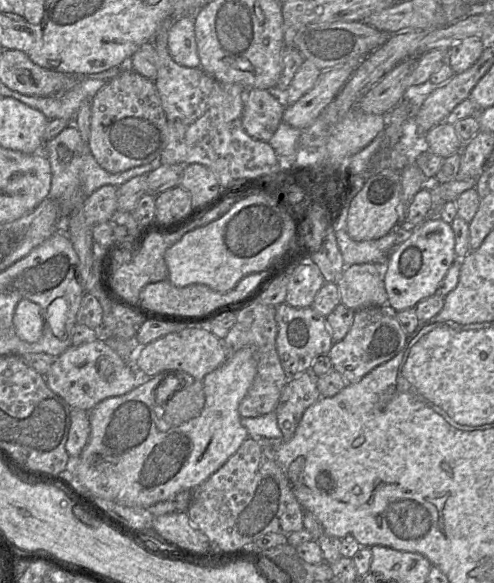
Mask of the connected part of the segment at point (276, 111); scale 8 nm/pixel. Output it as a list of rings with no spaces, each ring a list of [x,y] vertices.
[[[247,89],[242,113],[244,130],[252,138],[268,142],[282,122],[286,105],[275,91]]]

